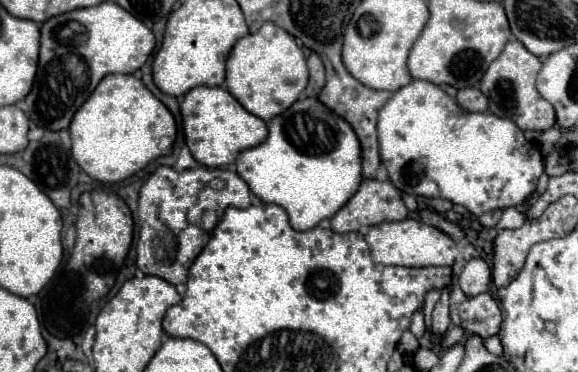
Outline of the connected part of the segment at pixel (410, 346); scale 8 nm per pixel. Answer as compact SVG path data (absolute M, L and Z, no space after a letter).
M405 331L403 337L401 337L401 341L399 341L399 351L413 355L417 349L419 349L419 341L415 339L415 335L411 331Z

